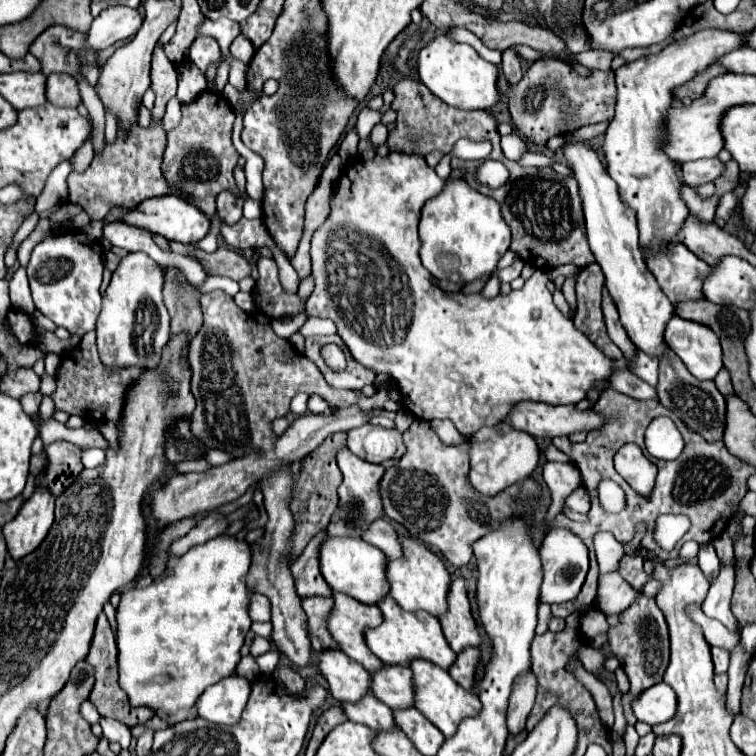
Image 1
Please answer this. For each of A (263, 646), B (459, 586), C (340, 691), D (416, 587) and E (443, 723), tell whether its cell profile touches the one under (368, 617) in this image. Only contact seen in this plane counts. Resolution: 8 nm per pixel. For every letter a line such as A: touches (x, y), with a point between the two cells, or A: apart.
A: apart
B: apart
C: touches (356, 661)
D: apart
E: apart

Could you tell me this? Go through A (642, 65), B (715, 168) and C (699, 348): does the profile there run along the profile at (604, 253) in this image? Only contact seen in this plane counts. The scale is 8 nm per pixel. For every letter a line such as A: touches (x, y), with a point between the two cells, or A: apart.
A: touches (622, 201)
B: apart
C: touches (664, 331)

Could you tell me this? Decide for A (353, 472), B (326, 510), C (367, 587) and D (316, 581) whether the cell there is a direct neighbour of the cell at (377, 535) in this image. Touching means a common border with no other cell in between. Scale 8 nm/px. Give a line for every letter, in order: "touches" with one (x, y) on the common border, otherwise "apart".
A: touches (371, 524)
B: apart
C: touches (375, 547)
D: apart

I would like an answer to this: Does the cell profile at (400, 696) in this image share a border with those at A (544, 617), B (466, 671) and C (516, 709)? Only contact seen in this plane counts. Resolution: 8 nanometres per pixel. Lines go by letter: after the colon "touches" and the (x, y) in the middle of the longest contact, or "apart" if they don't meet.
A: apart
B: apart
C: apart

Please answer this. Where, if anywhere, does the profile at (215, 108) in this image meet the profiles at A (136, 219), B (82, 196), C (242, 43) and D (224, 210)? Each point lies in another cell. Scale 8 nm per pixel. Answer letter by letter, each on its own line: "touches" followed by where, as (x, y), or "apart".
A: touches (192, 204)
B: touches (161, 164)
C: apart
D: touches (220, 193)

